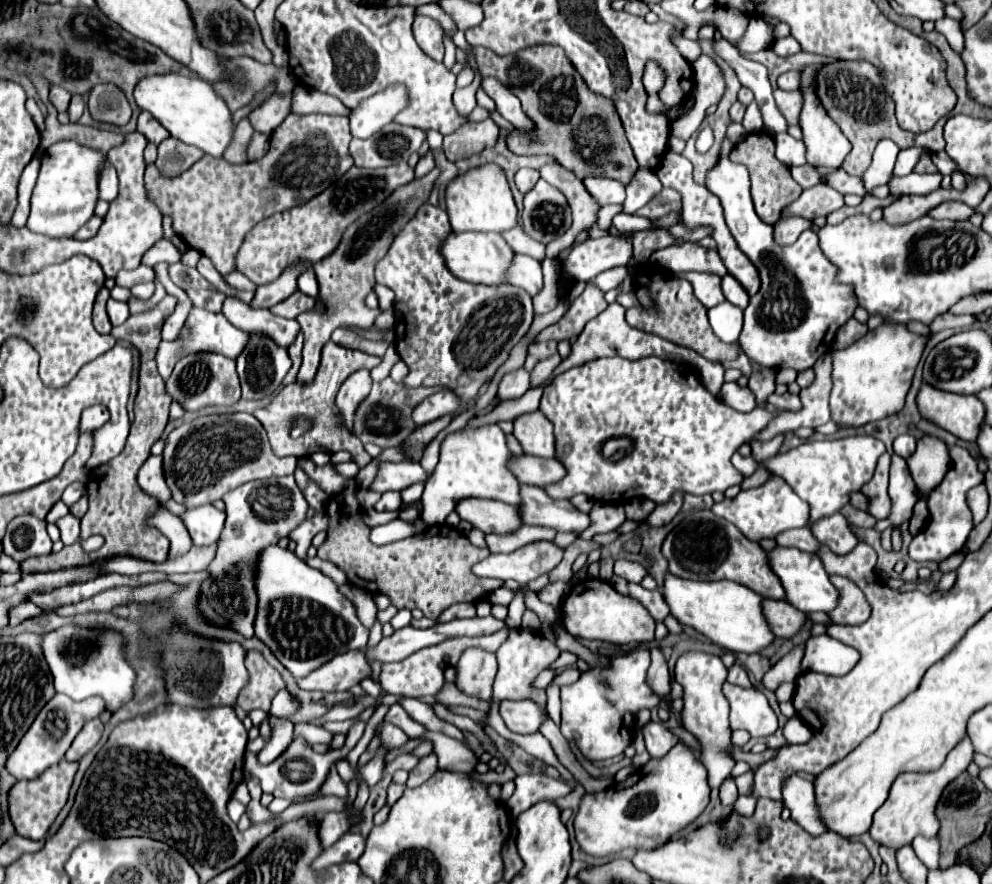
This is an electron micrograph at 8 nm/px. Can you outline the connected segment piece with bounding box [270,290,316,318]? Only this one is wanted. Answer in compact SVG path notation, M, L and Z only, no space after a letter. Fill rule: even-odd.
M298 290L298 292L294 292L290 298L286 298L284 302L272 306L270 312L276 314L276 316L282 316L282 318L296 318L298 314L312 310L314 304L316 304L314 298L310 298L310 296L306 296L306 294L302 294L302 292Z

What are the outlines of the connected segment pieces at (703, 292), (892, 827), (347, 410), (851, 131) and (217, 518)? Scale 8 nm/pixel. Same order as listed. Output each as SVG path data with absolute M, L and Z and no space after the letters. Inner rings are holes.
M684 272L684 274L674 274L674 276L682 276L688 278L694 286L696 296L700 298L700 302L706 308L712 308L720 302L724 302L724 294L722 294L721 278L716 274L698 274L698 272Z
M966 736L956 748L946 756L944 764L934 772L904 772L900 774L892 788L888 800L876 810L874 822L870 828L870 836L890 848L902 848L914 840L914 836L936 836L940 830L940 822L936 820L936 802L940 800L940 794L944 792L944 786L948 782L956 780L962 772L966 772L968 764L974 760L974 746L972 740Z
M358 370L348 380L344 380L344 384L338 390L336 406L340 410L344 426L350 432L354 432L352 430L352 416L356 412L356 406L360 406L360 402L364 402L364 398L370 394L370 386L372 386L370 372L368 370Z
M834 60L834 62L822 64L816 72L814 92L820 98L828 116L834 118L834 122L838 124L842 134L852 144L852 152L846 156L846 162L844 162L844 170L848 174L862 174L870 166L872 152L882 138L894 140L900 148L924 146L930 152L944 150L944 138L942 138L944 120L940 120L932 130L922 132L922 134L906 132L898 126L896 116L894 116L894 100L884 90L884 79L885 72L864 60L856 60L856 62Z
M208 504L198 506L194 510L186 510L182 514L182 520L196 546L212 546L220 538L226 514Z

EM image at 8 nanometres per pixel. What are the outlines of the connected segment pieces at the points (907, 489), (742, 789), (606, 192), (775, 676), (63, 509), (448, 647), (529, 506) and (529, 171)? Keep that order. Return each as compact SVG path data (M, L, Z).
M892 454L892 466L890 466L890 490L892 498L892 516L888 518L890 524L900 526L910 520L912 508L918 502L918 486L908 470L908 464L898 454Z
M746 772L746 774L736 777L735 782L738 787L739 794L750 794L754 783L754 774L752 774L752 772Z
M584 178L584 186L600 208L606 204L622 204L626 198L624 186L610 178Z
M798 646L788 656L784 656L776 666L772 666L762 678L764 688L776 690L784 682L794 684L796 678L800 676L800 660L802 660L802 656L804 656L804 646Z
M56 502L54 506L52 506L52 510L48 512L48 516L46 516L46 522L56 522L56 520L60 520L62 516L66 516L70 510L68 510L68 506L64 504L64 502Z
M508 626L492 636L482 636L482 638L452 638L452 640L444 640L436 646L428 646L424 650L418 650L416 654L404 658L402 662L394 662L394 664L382 664L382 670L380 670L380 686L386 688L388 692L396 692L396 694L402 694L402 696L408 696L408 698L422 698L422 696L436 696L440 692L440 688L444 686L444 668L448 666L456 666L462 652L466 648L472 648L472 646L480 646L482 650L486 652L492 652L496 654L498 646L504 644L504 638L508 638Z
M520 486L522 496L522 522L532 526L552 528L556 532L572 532L582 536L582 532L592 524L590 516L576 510L570 500L550 498L544 490L536 486Z
M520 168L520 170L516 172L516 176L514 176L514 182L516 182L516 188L518 188L522 194L526 194L528 190L534 188L534 184L538 182L538 178L540 178L538 170L534 170L534 168Z

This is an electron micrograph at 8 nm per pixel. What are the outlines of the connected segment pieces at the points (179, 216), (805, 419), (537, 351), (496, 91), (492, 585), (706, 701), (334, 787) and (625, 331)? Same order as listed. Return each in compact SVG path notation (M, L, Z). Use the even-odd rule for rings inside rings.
M290 114L270 138L270 150L262 160L244 162L244 164L230 164L224 158L204 156L192 168L176 178L162 178L158 174L155 164L146 167L144 181L152 200L160 208L162 214L172 216L174 232L194 250L208 256L216 270L222 276L228 276L236 270L236 250L240 250L244 236L256 226L256 222L278 214L282 210L290 210L296 206L304 206L320 192L324 192L332 182L342 178L352 166L352 156L348 152L350 144L350 130L346 116L326 116L326 114Z
M832 353L822 355L814 364L815 380L812 386L800 392L804 408L796 414L782 414L776 422L764 428L764 434L758 434L754 440L770 440L778 432L792 432L798 428L818 428L832 420L832 412L828 406L828 394L832 390Z
M548 340L548 342L536 342L528 346L528 356L526 356L526 370L532 370L536 366L536 362L540 362L542 358L546 358L548 354L556 352L556 340Z
M484 78L482 80L482 88L484 92L496 102L498 112L516 128L522 130L532 130L532 122L526 118L526 114L520 108L520 100L510 92L510 88L506 88L500 80L496 78Z
M354 480L348 482L342 494L330 498L326 514L330 516L328 538L318 548L318 556L342 568L352 584L373 594L382 592L390 596L396 608L420 608L426 618L438 618L452 604L484 600L502 586L500 580L472 574L472 566L484 560L490 552L476 548L460 530L446 524L428 526L422 534L398 540L394 544L374 546L368 538L368 526L358 518L360 504L356 502Z
M684 652L674 669L673 679L684 686L684 710L682 724L692 732L702 744L702 764L708 770L708 784L718 788L734 768L734 760L726 754L730 748L730 726L728 726L728 700L724 698L722 684L728 678L728 670L722 664L720 656L706 652Z
M332 764L332 770L326 778L326 782L320 786L320 790L312 796L312 800L316 800L318 796L326 796L326 794L336 794L336 796L346 796L348 794L348 788L346 784L340 780L338 772L336 772L336 764Z
M610 304L602 314L598 314L594 320L590 320L586 324L586 328L582 330L582 334L576 338L576 342L572 344L570 348L570 354L568 358L564 358L556 370L552 372L550 380L556 378L558 374L574 368L574 366L580 366L588 360L594 360L594 358L600 358L600 356L622 356L622 358L628 358L628 360L640 360L644 356L658 356L658 358L664 358L664 360L670 360L670 362L684 362L688 366L692 366L692 370L696 372L696 376L702 380L702 384L714 394L718 396L720 392L720 386L724 384L724 366L718 362L710 362L706 358L702 358L698 352L690 350L690 348L684 348L684 346L676 346L674 342L668 342L656 334L648 334L648 332L642 332L642 330L636 330L632 328L626 318L624 318L624 308L620 304Z

